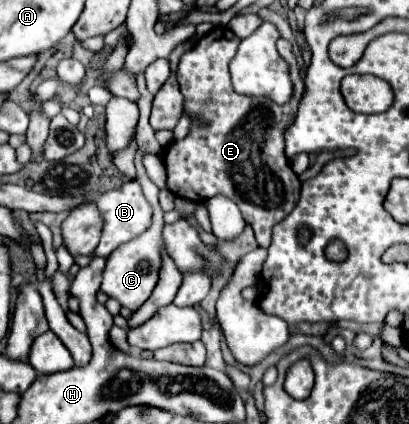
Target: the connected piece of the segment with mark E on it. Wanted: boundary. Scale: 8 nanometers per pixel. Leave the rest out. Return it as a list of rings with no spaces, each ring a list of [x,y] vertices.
[[[214,26],[208,36],[202,36],[198,44],[180,58],[176,78],[184,94],[184,110],[190,110],[190,114],[198,116],[206,126],[194,126],[184,140],[170,142],[164,150],[164,164],[168,170],[168,188],[174,196],[196,204],[218,194],[228,196],[238,204],[246,224],[254,228],[260,248],[268,248],[272,228],[292,212],[300,196],[300,180],[284,154],[284,132],[296,118],[304,82],[292,54],[292,44],[280,38],[276,48],[290,67],[294,85],[292,100],[274,104],[264,98],[234,92],[228,64],[238,44],[240,38],[228,26]]]

